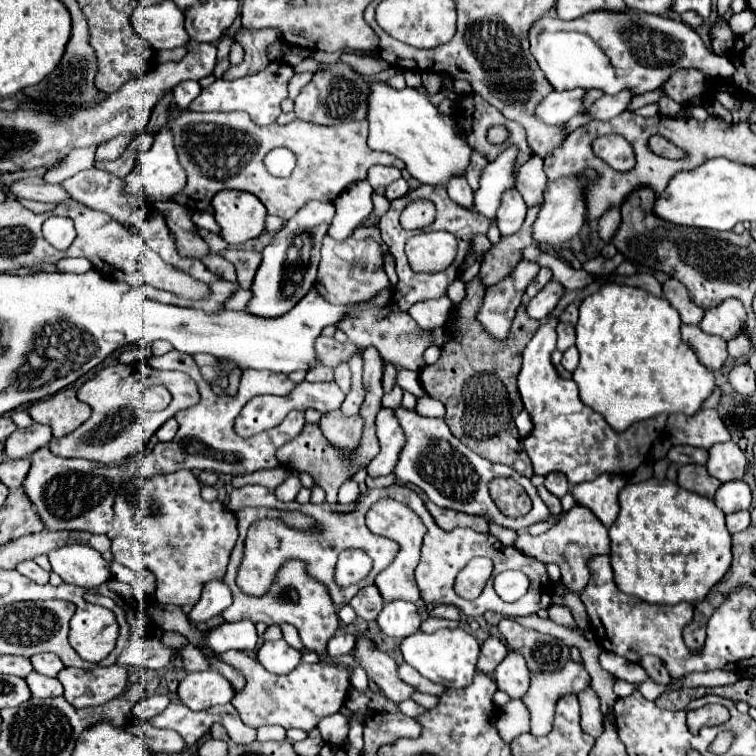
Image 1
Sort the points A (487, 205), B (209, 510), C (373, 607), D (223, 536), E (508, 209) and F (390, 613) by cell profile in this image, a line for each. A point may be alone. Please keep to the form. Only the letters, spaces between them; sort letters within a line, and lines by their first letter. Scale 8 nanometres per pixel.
A
B D
C
E
F

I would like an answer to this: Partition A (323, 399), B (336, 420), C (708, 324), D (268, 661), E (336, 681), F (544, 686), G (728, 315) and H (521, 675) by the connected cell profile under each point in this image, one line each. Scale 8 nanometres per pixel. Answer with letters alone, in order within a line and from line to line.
A
B
C G
D
E
F
H

